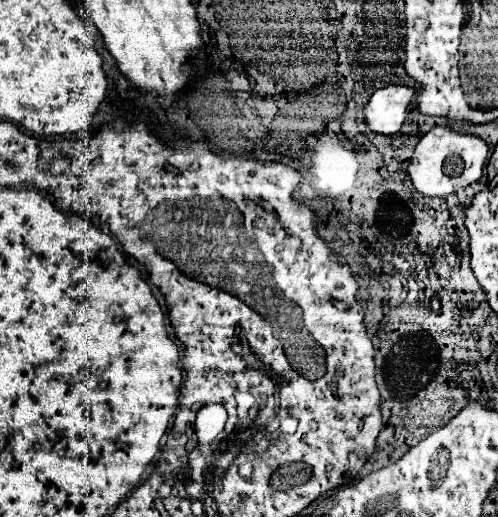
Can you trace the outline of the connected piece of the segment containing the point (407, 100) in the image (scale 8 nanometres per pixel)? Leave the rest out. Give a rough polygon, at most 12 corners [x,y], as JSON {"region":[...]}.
{"region":[[377,89],[365,107],[371,131],[395,135],[415,89]]}

